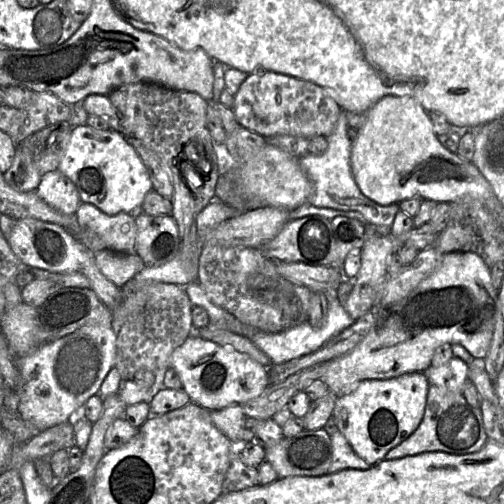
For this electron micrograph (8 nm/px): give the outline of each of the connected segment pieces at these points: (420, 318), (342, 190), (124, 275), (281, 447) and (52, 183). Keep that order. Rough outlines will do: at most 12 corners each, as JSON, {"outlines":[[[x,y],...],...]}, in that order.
{"outlines":[[[472,252],[444,253],[320,379],[364,380],[431,366],[436,348],[488,353],[499,290]],[[343,112],[321,155],[299,158],[313,184],[308,203],[393,224],[398,203],[367,198],[351,171],[352,141]],[[94,253],[99,271],[118,288],[144,267],[138,254]],[[323,428],[264,449],[279,478],[323,476],[332,462]],[[58,169],[42,175],[36,193],[49,206],[75,215],[81,203]]]}

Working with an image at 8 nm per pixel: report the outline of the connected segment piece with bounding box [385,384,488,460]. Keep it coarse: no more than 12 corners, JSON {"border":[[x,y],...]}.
{"border":[[430,384],[420,425],[394,460],[464,455],[487,440],[481,408]]}

